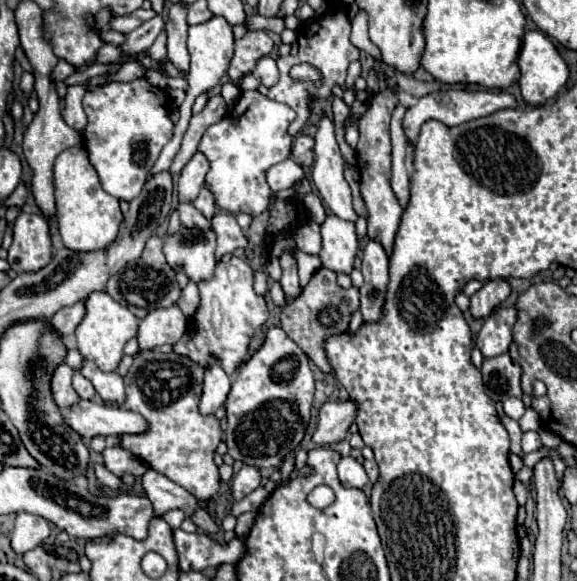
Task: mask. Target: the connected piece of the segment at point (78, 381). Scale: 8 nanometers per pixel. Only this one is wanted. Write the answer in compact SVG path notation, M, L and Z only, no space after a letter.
M79 372L73 374L73 388L75 388L75 392L77 392L81 398L91 400L91 398L95 396L95 388L93 388L93 384L91 384L87 378L83 378Z

